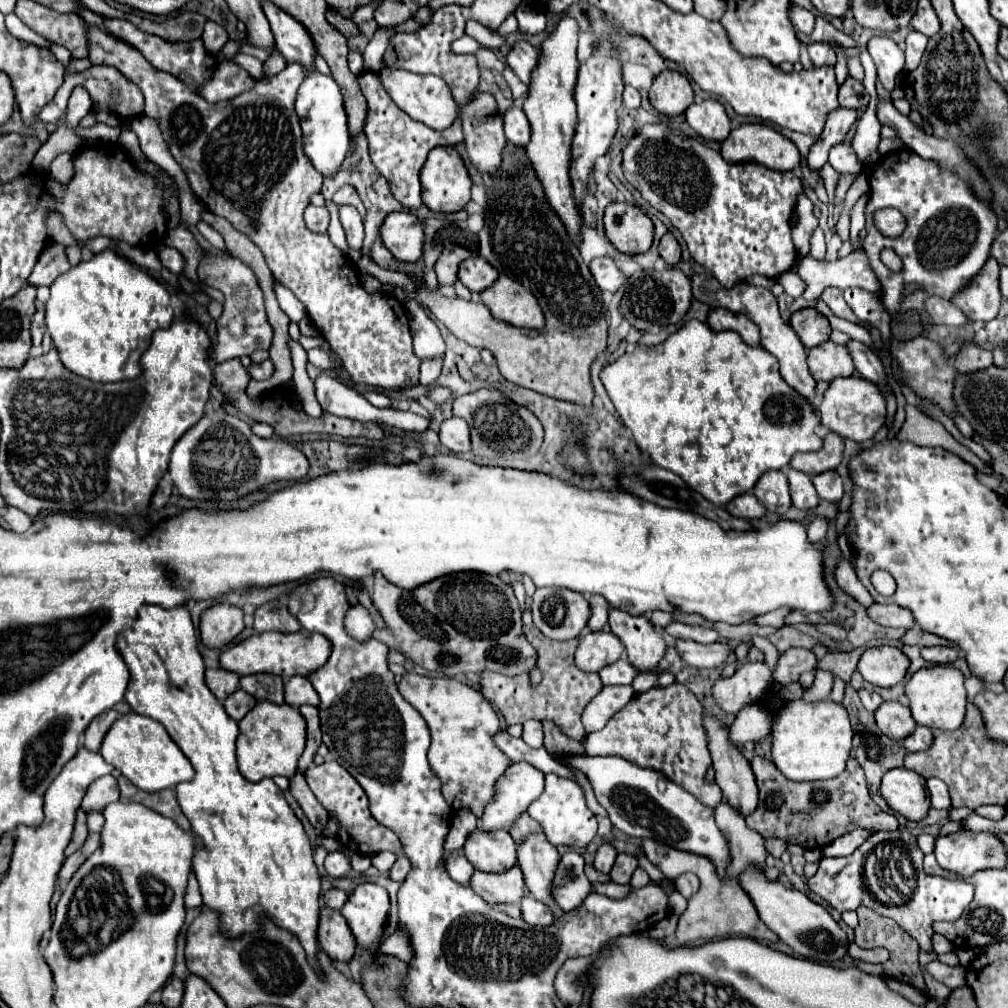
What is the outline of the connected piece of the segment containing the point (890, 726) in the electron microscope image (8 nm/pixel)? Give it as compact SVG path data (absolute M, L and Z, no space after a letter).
M884 701L882 707L874 713L876 725L886 733L886 737L902 741L914 731L918 725L910 713L910 707L898 703L898 701Z

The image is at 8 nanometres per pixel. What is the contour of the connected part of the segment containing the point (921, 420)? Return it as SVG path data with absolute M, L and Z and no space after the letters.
M906 405L906 421L902 429L896 433L896 441L910 441L916 445L938 445L946 451L952 451L960 455L964 461L974 465L978 471L982 471L982 461L964 445L960 445L944 427L942 423L926 417L920 413L914 405Z

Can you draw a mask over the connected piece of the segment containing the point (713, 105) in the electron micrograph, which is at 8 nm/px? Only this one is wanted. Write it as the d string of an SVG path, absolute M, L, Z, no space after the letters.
M716 99L692 103L686 109L686 121L706 141L724 141L724 137L730 133L730 119L726 109Z

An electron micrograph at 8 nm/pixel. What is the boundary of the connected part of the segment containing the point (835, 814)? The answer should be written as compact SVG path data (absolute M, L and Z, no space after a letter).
M762 757L752 759L752 771L756 775L760 801L756 811L746 817L746 823L756 829L764 839L778 837L788 845L800 845L804 849L822 849L836 837L850 833L854 829L866 829L870 833L876 831L894 831L898 827L898 821L894 815L884 813L874 805L868 787L866 777L858 761L848 759L846 769L826 781L790 781L786 779L778 767Z

